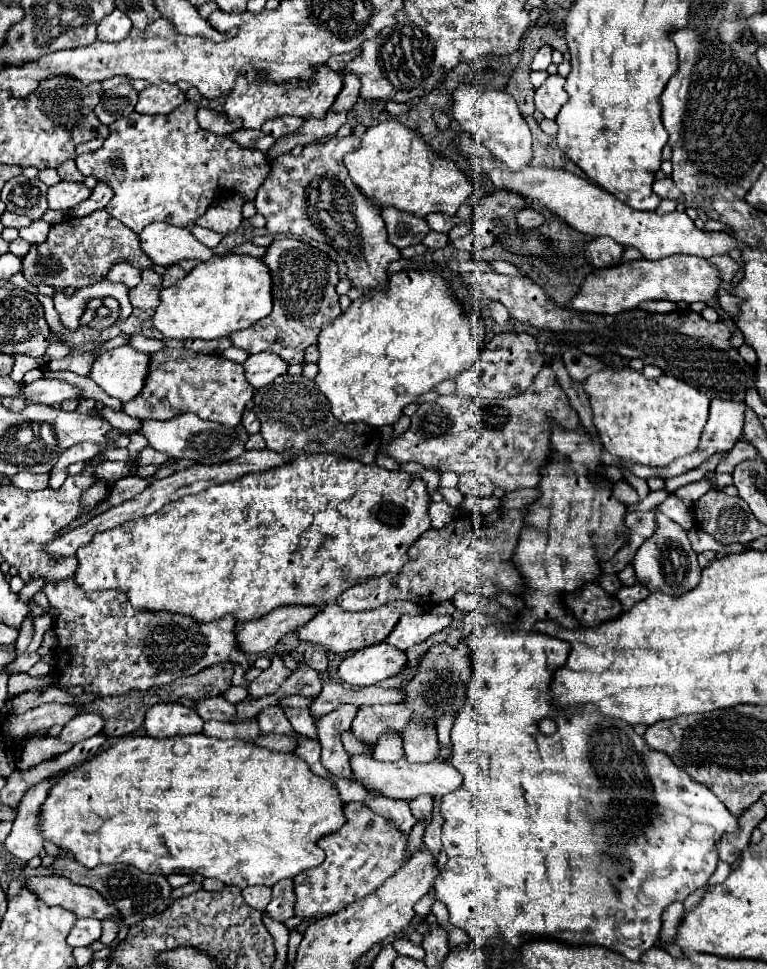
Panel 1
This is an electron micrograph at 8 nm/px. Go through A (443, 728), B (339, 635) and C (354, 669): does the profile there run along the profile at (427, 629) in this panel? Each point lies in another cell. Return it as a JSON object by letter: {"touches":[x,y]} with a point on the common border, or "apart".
{"A":"apart","B":{"touches":[398,619]},"C":{"touches":[394,646]}}

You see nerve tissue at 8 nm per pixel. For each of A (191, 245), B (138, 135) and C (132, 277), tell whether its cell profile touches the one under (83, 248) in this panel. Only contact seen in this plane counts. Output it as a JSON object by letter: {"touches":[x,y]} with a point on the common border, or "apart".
{"A":{"touches":[143,250]},"B":{"touches":[121,222]},"C":{"touches":[120,263]}}

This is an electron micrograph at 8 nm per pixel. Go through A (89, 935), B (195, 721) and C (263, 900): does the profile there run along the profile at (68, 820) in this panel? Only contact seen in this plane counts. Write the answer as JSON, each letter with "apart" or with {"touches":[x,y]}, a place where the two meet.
{"A":"apart","B":{"touches":[170,736]},"C":{"touches":[257,884]}}

